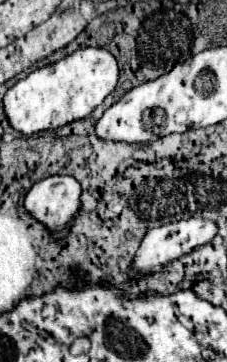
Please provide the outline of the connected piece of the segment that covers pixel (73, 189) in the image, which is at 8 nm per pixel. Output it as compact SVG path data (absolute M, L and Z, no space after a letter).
M49 176L27 192L23 204L55 240L63 240L81 210L81 184L71 176Z

